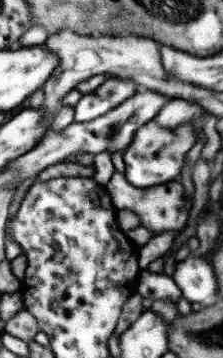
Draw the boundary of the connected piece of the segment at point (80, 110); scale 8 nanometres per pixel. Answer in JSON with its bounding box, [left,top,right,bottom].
[74,76,140,123]

